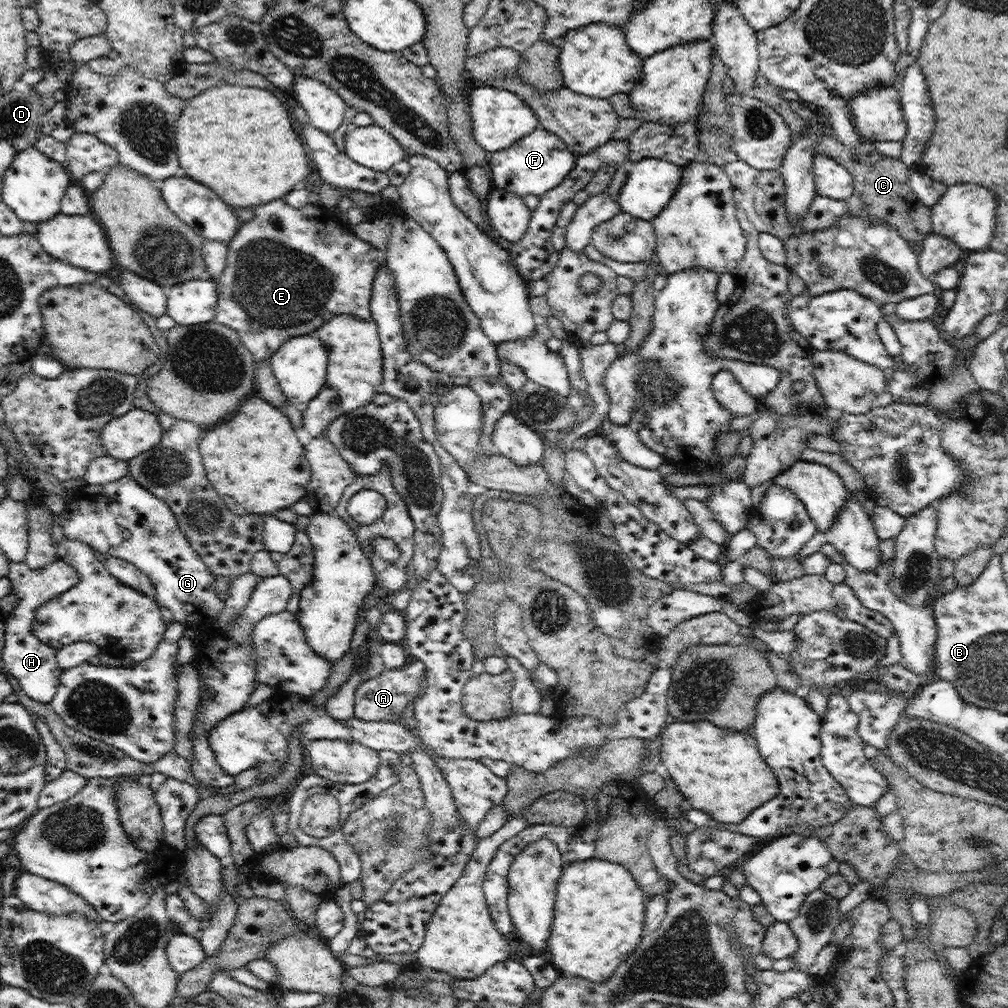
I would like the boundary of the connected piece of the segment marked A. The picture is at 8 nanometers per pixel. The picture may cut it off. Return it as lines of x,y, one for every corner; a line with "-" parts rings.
418,660
405,669
383,668
377,677
359,684
355,692
355,717
365,721
396,721
400,718
406,704
416,700
421,689
421,682
426,678
425,664

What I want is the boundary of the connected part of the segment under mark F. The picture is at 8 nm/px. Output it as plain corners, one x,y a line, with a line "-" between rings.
539,124
512,146
491,153
488,158
488,170
494,188
504,188
522,197
527,194
540,197
546,191
556,188
575,165
574,153
562,139
548,132
543,124

